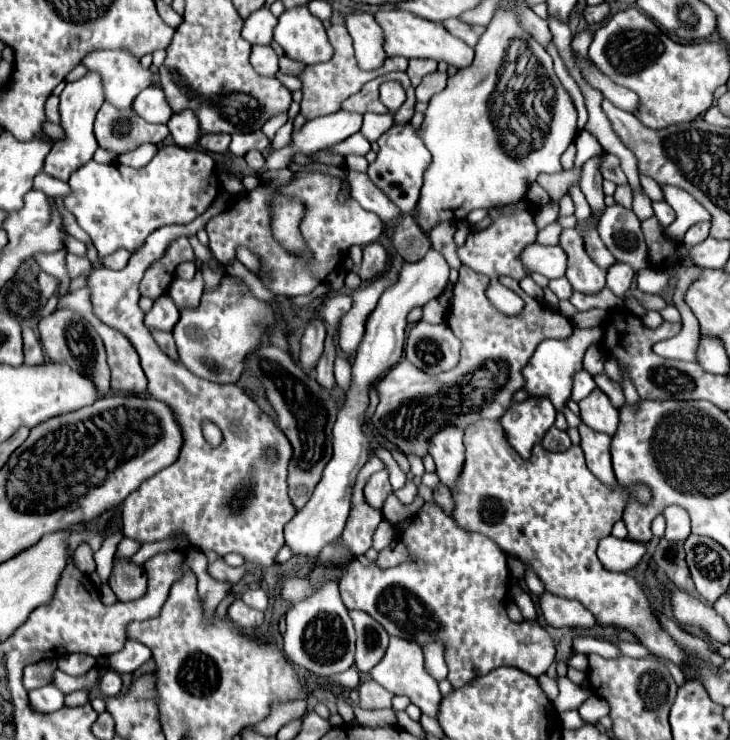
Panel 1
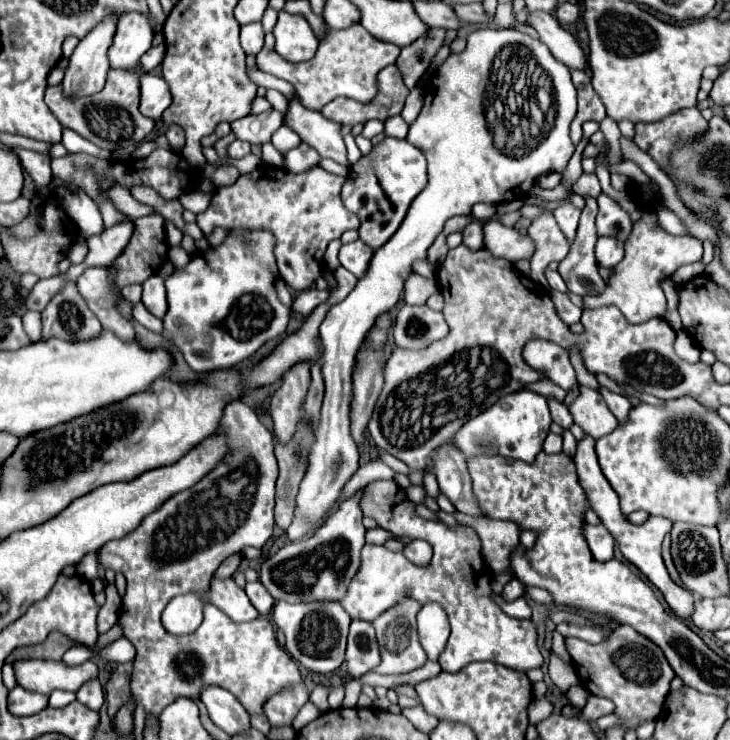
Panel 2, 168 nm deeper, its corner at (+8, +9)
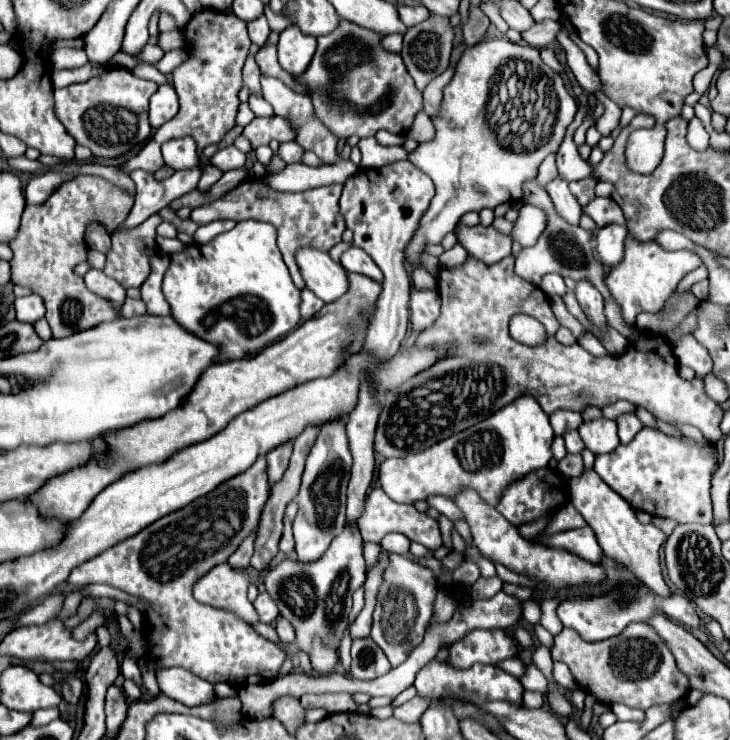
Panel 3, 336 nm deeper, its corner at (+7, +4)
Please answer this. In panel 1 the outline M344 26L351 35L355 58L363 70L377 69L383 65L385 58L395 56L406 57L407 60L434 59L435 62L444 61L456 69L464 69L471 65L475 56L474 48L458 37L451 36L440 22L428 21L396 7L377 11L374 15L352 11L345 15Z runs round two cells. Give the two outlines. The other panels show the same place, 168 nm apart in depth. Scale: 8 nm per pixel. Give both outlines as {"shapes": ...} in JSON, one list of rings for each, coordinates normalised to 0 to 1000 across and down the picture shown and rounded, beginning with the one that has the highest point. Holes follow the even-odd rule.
{"shapes":[[[[547,11],[521,14],[512,19],[515,31],[525,43],[525,68],[530,77],[556,77],[563,80],[595,80],[596,84],[608,82],[612,88],[636,93],[648,84],[649,65],[642,64],[637,55],[618,49],[604,31],[586,28],[573,23],[568,18],[553,15]]],[[[482,15],[473,20],[471,35],[481,47],[486,78],[497,95],[519,92],[530,78],[525,68],[525,43],[512,20]]]]}

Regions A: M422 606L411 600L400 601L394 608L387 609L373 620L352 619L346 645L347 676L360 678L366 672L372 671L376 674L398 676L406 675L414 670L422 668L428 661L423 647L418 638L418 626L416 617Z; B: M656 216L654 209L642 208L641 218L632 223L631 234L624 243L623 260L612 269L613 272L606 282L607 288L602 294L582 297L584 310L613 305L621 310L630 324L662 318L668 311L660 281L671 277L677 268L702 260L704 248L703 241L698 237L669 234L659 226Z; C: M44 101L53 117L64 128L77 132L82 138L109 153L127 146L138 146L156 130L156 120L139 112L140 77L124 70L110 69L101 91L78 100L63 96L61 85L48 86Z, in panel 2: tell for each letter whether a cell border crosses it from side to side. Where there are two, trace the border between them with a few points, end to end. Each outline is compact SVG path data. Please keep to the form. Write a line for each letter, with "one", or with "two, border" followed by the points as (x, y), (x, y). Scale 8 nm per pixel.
A: two, border (372, 622), (379, 651), (378, 663), (372, 671)
B: one
C: one

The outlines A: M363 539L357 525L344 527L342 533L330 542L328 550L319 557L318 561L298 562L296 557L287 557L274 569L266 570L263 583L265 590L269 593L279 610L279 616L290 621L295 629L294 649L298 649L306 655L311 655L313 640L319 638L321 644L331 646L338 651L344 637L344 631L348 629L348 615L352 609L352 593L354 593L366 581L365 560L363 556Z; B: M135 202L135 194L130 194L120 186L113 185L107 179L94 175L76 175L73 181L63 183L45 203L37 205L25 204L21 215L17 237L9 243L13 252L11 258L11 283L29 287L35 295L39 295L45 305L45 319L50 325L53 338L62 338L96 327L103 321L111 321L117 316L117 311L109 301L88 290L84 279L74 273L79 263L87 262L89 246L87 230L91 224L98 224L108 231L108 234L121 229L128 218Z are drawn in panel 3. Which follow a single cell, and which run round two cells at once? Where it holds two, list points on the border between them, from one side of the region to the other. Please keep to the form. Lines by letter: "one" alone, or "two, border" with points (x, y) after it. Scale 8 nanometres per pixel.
A: one
B: one

